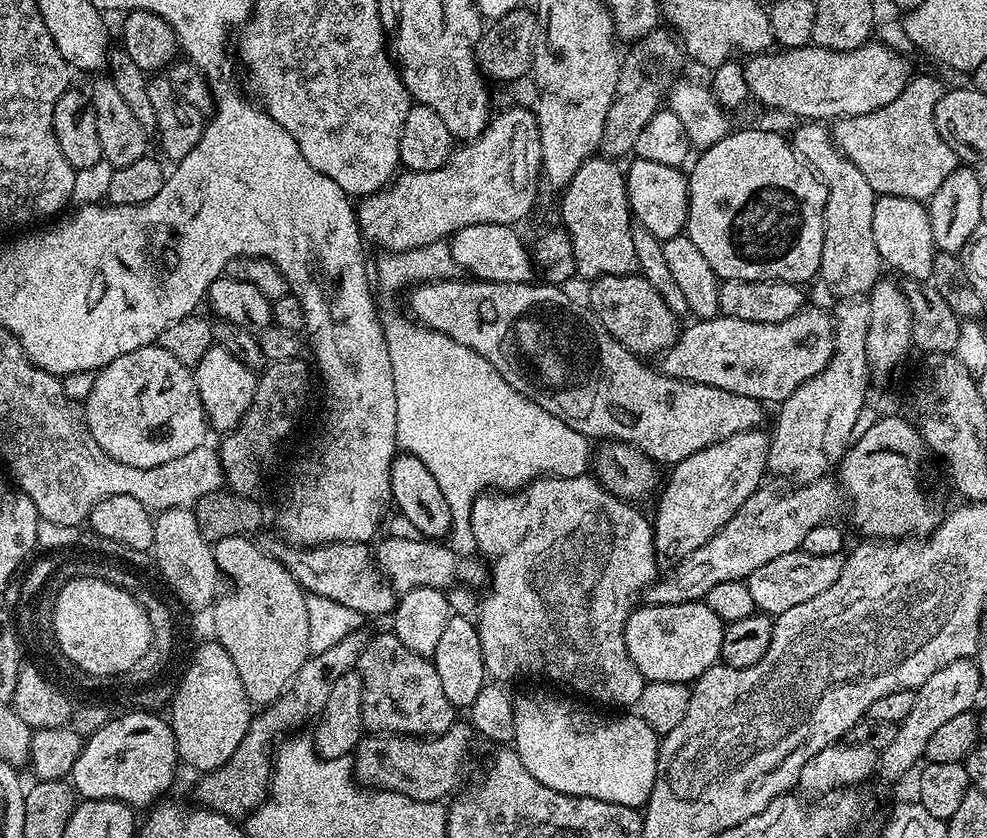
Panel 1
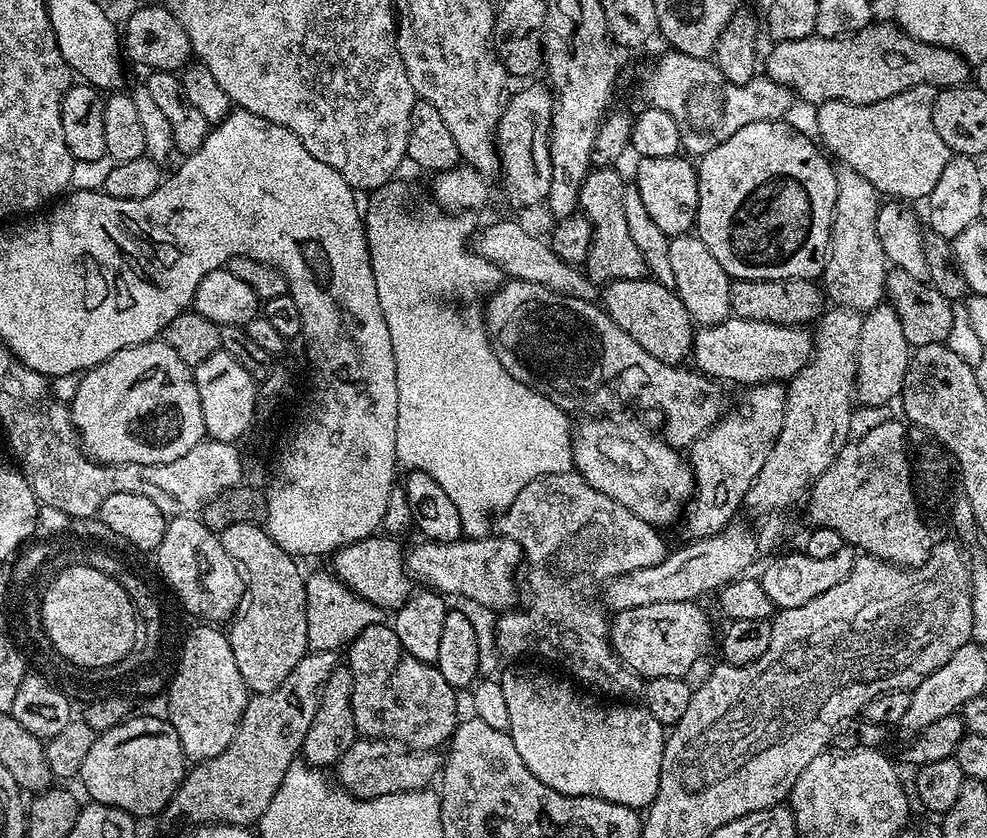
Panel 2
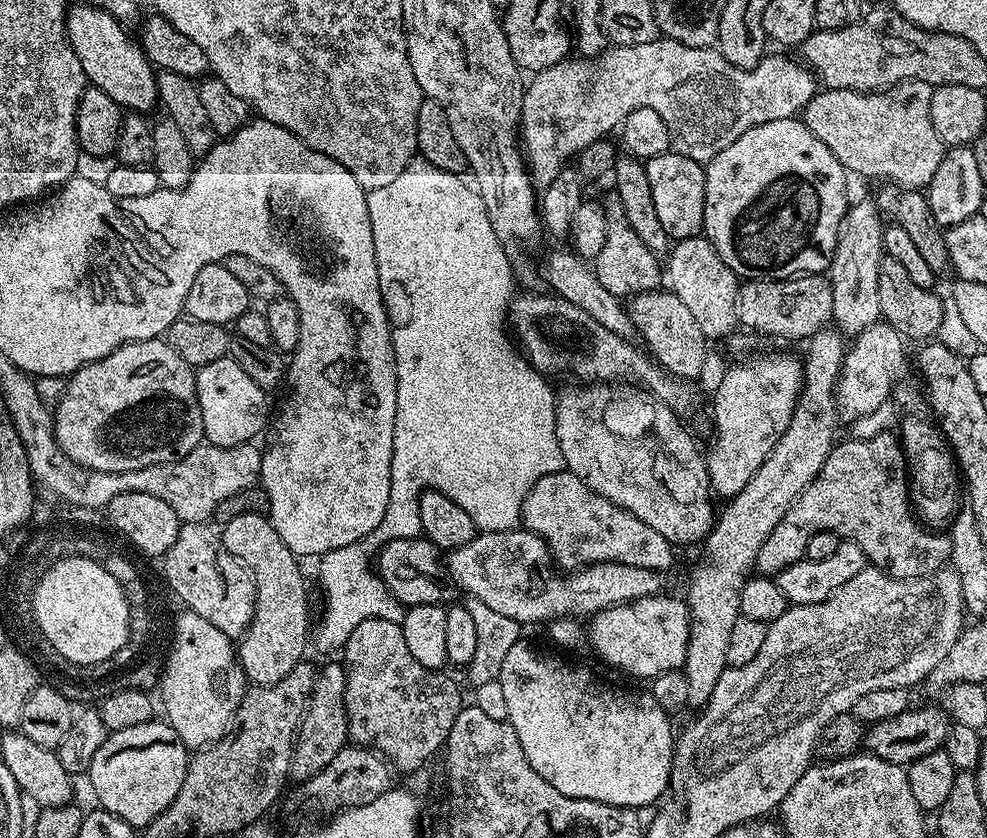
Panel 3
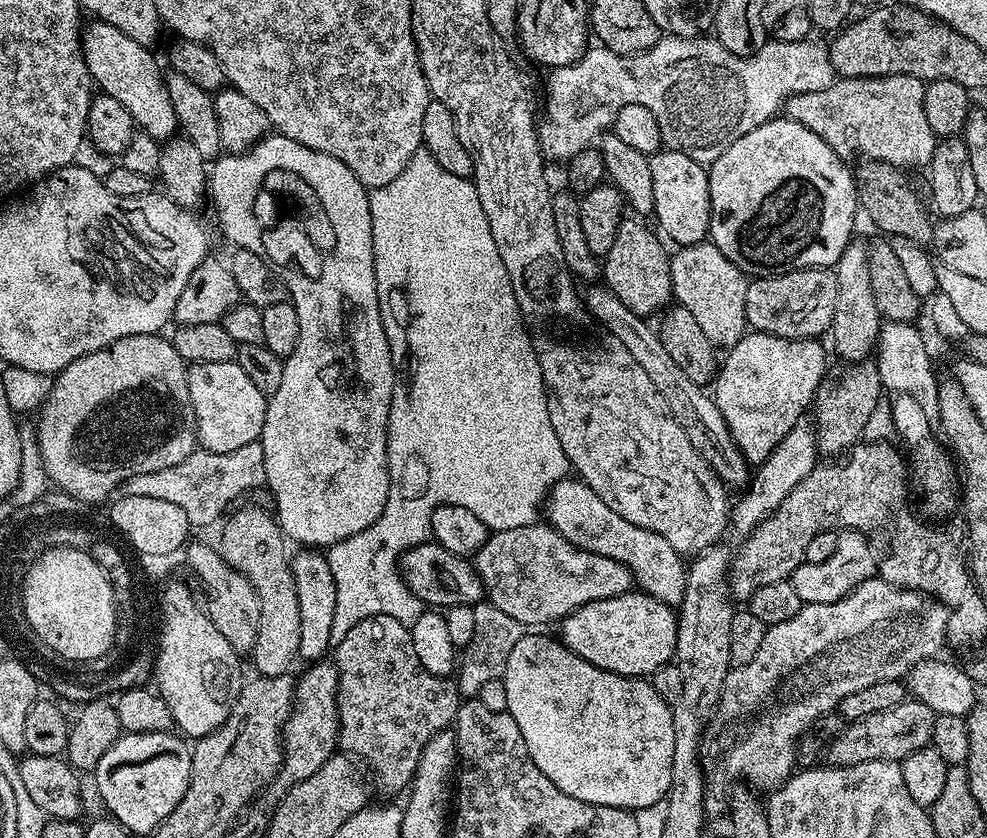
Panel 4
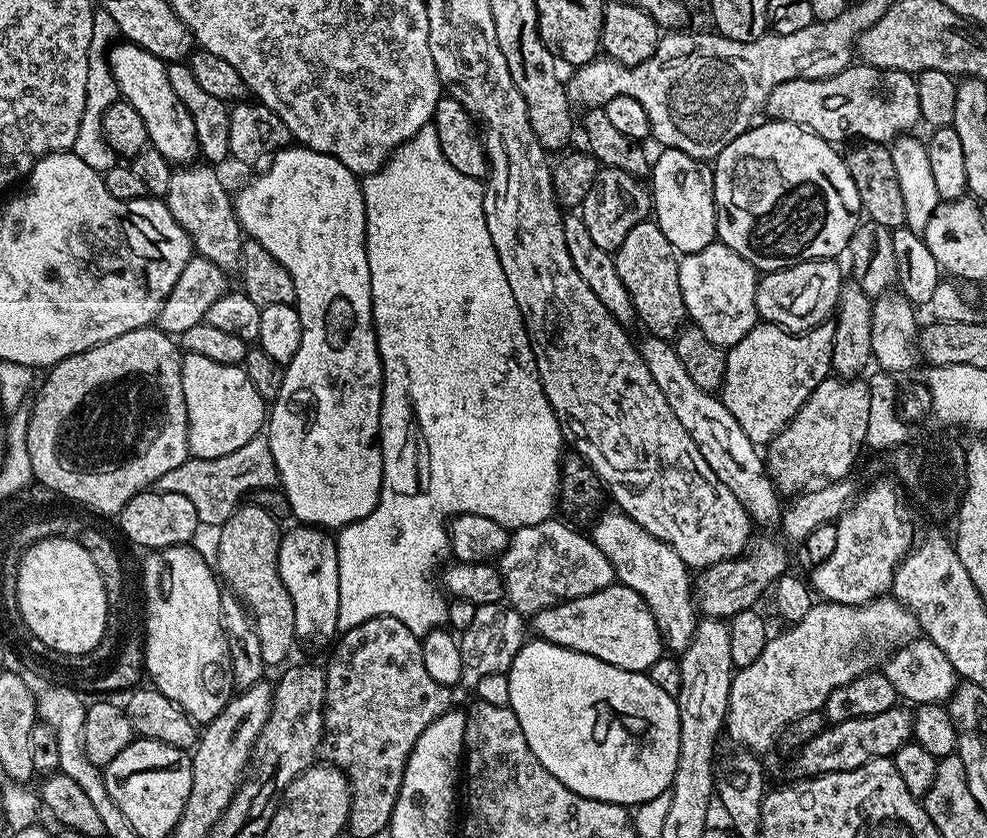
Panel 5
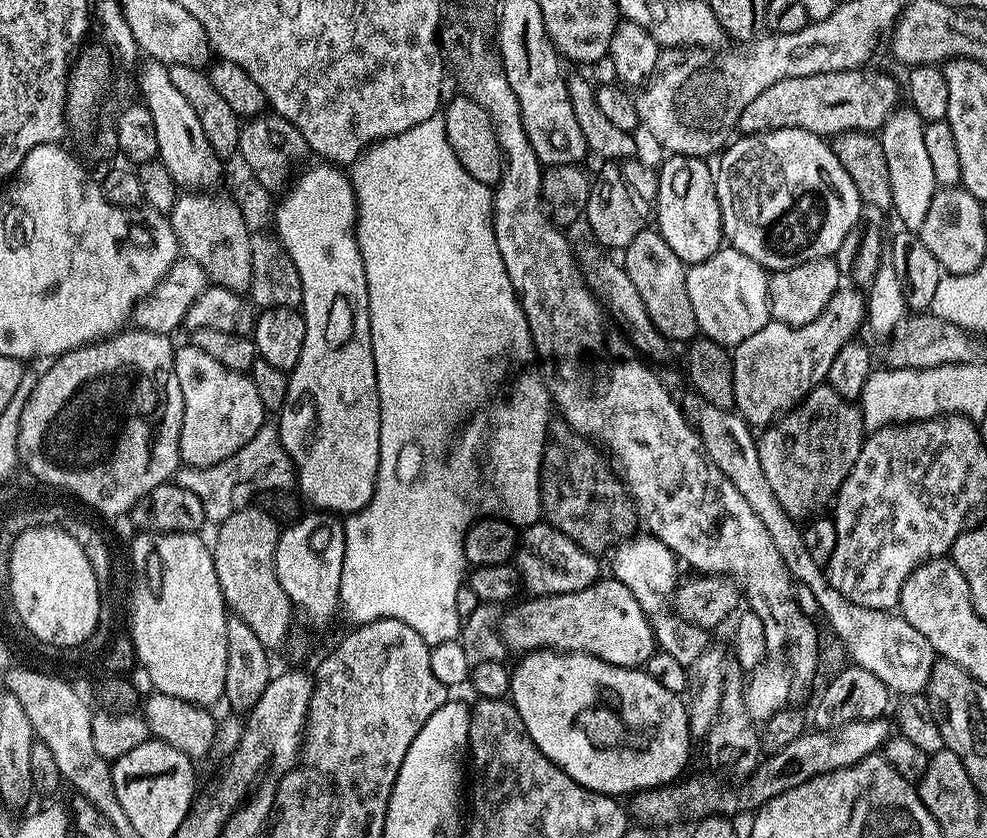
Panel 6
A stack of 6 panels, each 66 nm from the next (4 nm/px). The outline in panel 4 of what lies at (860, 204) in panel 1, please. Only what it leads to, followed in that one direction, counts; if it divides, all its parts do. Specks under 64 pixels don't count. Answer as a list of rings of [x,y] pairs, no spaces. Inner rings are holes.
[[[860,238],[853,239],[846,246],[842,258],[834,265],[838,282],[838,306],[834,306],[834,322],[830,329],[832,344],[844,362],[867,360],[873,355],[876,338],[880,334],[882,317],[874,302],[874,289],[870,287],[870,270],[868,269],[869,245]]]

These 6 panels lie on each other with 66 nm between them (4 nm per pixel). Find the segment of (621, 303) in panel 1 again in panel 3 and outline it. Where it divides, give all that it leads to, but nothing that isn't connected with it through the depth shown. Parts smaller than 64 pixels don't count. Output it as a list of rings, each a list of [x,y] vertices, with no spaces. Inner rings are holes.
[[[667,290],[640,292],[631,297],[627,312],[632,316],[639,339],[644,339],[651,357],[669,376],[692,382],[695,376],[703,374],[708,364],[710,341],[702,334],[698,321],[690,315],[690,309],[675,294]]]

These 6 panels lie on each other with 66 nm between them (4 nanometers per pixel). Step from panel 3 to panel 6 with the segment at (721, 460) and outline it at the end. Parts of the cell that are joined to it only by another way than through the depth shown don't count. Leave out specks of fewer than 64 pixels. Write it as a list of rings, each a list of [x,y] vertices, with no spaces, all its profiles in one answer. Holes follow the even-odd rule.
[[[841,286],[814,322],[791,328],[772,320],[758,334],[750,334],[731,353],[735,411],[756,430],[767,428],[785,412],[791,412],[805,396],[827,381],[834,354],[857,335],[865,320],[865,293],[856,286]]]

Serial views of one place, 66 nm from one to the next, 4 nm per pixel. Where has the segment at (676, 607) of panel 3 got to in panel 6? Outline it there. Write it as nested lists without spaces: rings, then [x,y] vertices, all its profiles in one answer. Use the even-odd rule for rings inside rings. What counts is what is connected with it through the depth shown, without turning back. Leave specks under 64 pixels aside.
[[[601,578],[574,594],[537,596],[525,601],[525,604],[517,603],[513,612],[504,612],[499,621],[505,647],[516,654],[541,650],[584,652],[614,666],[635,668],[647,665],[657,651],[650,617],[642,610],[638,598],[615,578]]]

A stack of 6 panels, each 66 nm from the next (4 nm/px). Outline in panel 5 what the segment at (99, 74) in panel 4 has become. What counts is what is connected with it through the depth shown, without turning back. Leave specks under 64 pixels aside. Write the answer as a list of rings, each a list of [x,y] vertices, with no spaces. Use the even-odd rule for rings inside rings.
[[[119,43],[107,49],[108,65],[114,74],[114,82],[118,82],[122,99],[134,106],[142,122],[146,122],[150,147],[158,150],[162,158],[166,158],[173,166],[191,165],[200,156],[194,120],[190,118],[190,110],[182,106],[182,98],[174,94],[174,86],[170,86],[168,64],[150,54],[150,50],[142,50],[137,44]]]

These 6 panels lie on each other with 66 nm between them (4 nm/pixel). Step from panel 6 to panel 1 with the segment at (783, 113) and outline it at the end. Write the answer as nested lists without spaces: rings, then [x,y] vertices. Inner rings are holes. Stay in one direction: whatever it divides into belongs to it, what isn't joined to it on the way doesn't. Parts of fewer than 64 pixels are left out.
[[[913,75],[908,85],[886,106],[870,114],[841,116],[831,125],[832,142],[837,150],[862,174],[877,196],[897,196],[927,202],[934,190],[954,174],[958,161],[954,150],[942,142],[934,126],[934,106],[946,91],[946,84],[932,76]]]

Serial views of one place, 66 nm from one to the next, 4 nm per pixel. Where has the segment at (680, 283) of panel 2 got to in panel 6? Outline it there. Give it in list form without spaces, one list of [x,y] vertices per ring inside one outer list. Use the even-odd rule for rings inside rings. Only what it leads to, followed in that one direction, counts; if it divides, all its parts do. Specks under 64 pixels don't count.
[[[722,246],[710,258],[697,264],[689,264],[686,268],[686,294],[690,294],[690,306],[694,306],[694,318],[698,322],[700,332],[715,344],[735,346],[750,338],[750,334],[758,334],[762,326],[770,323],[768,310],[768,282],[770,276],[754,258],[746,258],[738,250],[730,246]]]

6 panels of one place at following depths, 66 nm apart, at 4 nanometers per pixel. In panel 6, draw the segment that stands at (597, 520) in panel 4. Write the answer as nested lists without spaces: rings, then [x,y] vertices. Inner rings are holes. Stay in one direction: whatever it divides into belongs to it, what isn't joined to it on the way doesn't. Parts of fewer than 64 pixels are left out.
[[[633,534],[621,540],[611,549],[611,575],[618,582],[622,582],[622,586],[626,586],[626,590],[630,590],[630,594],[634,594],[634,598],[638,598],[642,610],[651,619],[652,630],[659,651],[671,654],[676,661],[682,662],[685,666],[691,666],[699,658],[701,652],[709,647],[709,629],[686,623],[686,621],[674,615],[671,607],[666,606],[678,587],[676,555],[657,536],[651,534],[640,535]]]

